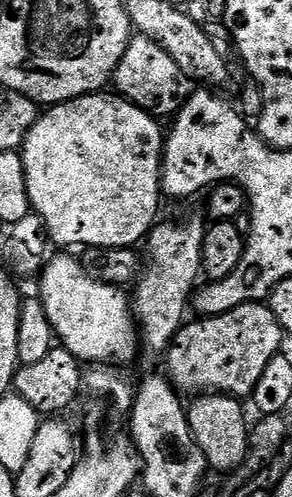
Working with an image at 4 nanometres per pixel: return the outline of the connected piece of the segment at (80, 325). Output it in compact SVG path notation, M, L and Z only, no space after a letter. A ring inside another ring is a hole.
M60 252L44 264L39 275L40 291L38 297L46 309L50 324L56 330L59 345L80 359L84 364L120 364L116 362L132 362L136 358L136 349L142 346L138 326L131 311L131 303L127 293L112 283L102 282L92 275L78 259Z

